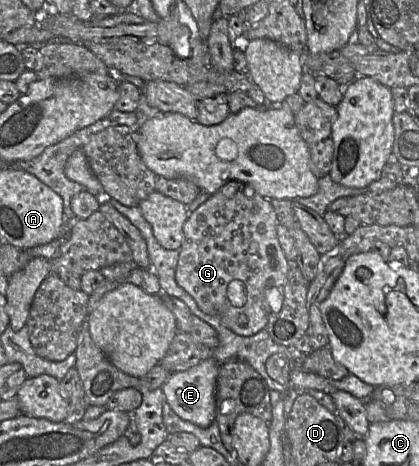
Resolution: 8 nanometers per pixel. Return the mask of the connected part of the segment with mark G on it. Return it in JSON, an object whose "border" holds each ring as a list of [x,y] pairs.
{"border":[[[237,180],[228,182],[217,193],[211,195],[205,203],[200,205],[191,215],[189,215],[184,224],[184,238],[179,250],[175,280],[181,288],[192,296],[203,312],[214,317],[223,326],[240,336],[252,336],[259,331],[266,329],[270,315],[274,312],[278,312],[282,307],[284,287],[287,282],[290,263],[286,259],[277,237],[277,226],[279,224],[277,214],[271,201],[257,194],[251,185]]]}

